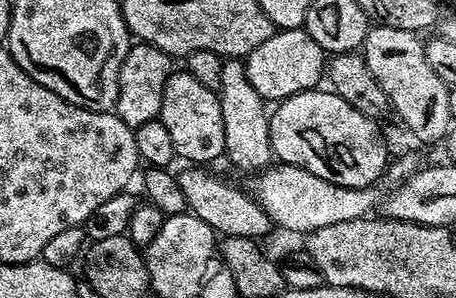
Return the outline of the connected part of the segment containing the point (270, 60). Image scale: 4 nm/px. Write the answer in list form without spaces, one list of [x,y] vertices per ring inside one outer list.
[[[303,28],[277,30],[271,40],[259,44],[259,48],[255,48],[255,52],[251,52],[249,57],[244,59],[244,64],[247,80],[251,80],[255,92],[259,92],[259,96],[264,98],[266,103],[276,104],[304,90],[320,87],[327,70],[327,55]]]

